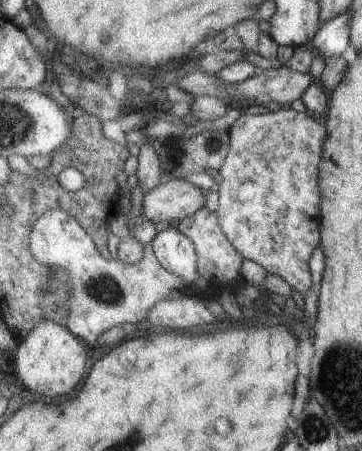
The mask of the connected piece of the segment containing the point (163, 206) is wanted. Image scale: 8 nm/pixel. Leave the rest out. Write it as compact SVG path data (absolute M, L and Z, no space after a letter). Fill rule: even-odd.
M183 178L164 179L144 194L141 217L155 224L163 220L178 225L180 220L205 207L208 193Z

